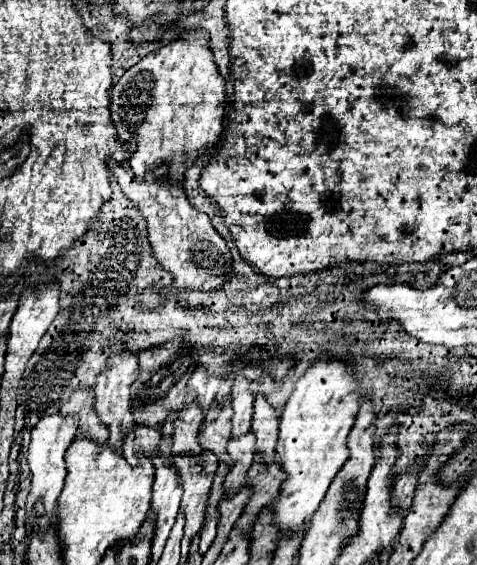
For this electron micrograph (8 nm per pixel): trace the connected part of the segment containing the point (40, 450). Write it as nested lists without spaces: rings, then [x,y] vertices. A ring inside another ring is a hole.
[[[52,414],[52,416],[44,416],[32,430],[32,442],[30,442],[30,450],[28,450],[28,464],[32,470],[32,492],[28,494],[28,522],[26,522],[26,532],[30,536],[32,532],[32,524],[38,522],[40,530],[46,530],[50,524],[50,516],[56,514],[56,502],[60,496],[60,490],[64,486],[64,476],[66,476],[66,464],[64,464],[64,452],[70,446],[70,442],[76,436],[76,428],[78,428],[78,420],[72,416],[62,416]],[[42,500],[46,506],[46,516],[44,518],[34,518],[34,504]]]

